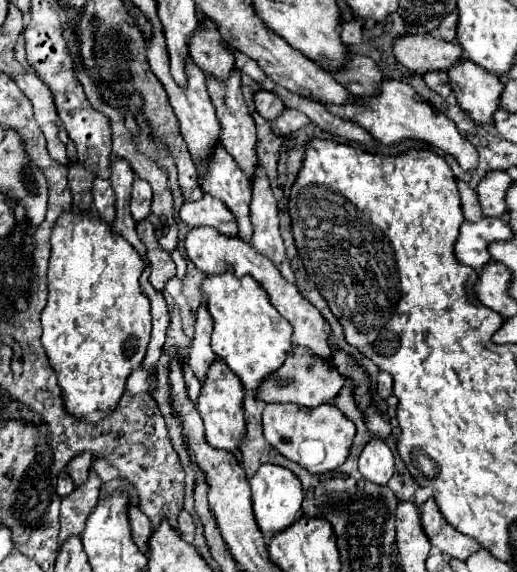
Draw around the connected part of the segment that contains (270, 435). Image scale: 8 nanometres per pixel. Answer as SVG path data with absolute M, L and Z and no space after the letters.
M267 404L263 410L263 434L265 440L289 460L301 464L313 474L329 472L341 466L355 436L355 424L335 404L321 404L307 408L299 404Z

